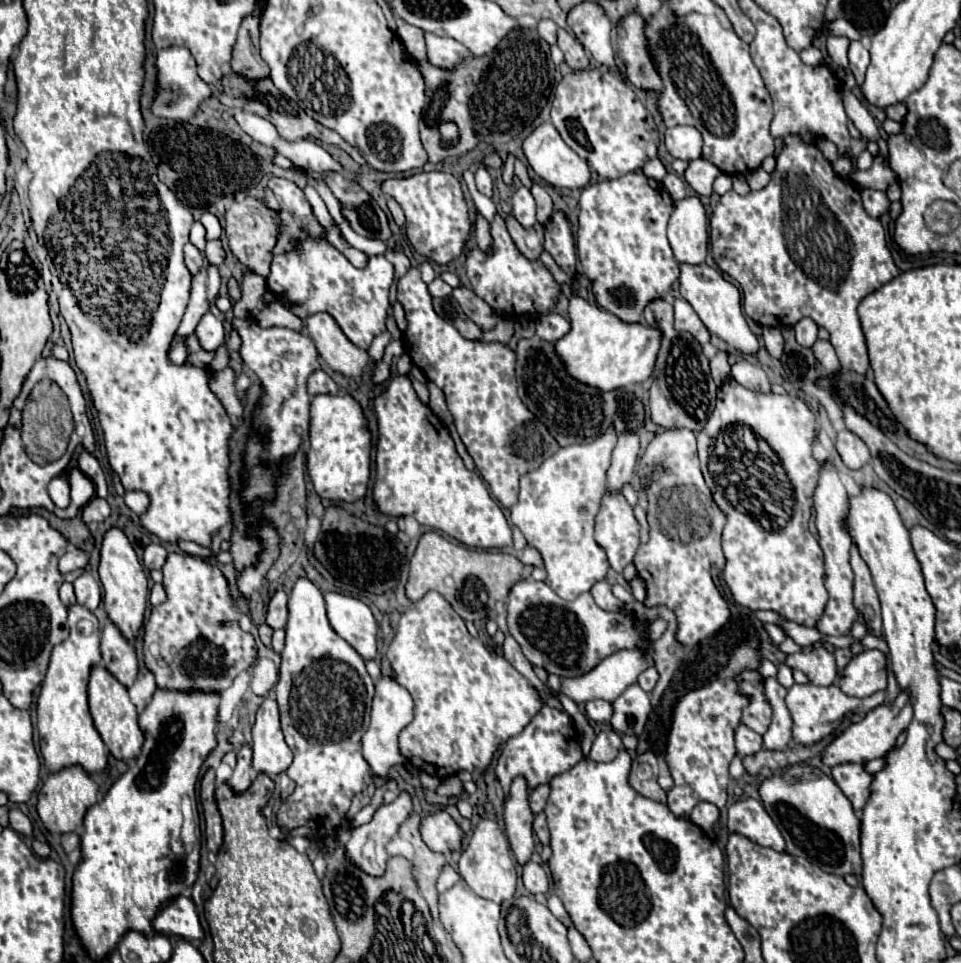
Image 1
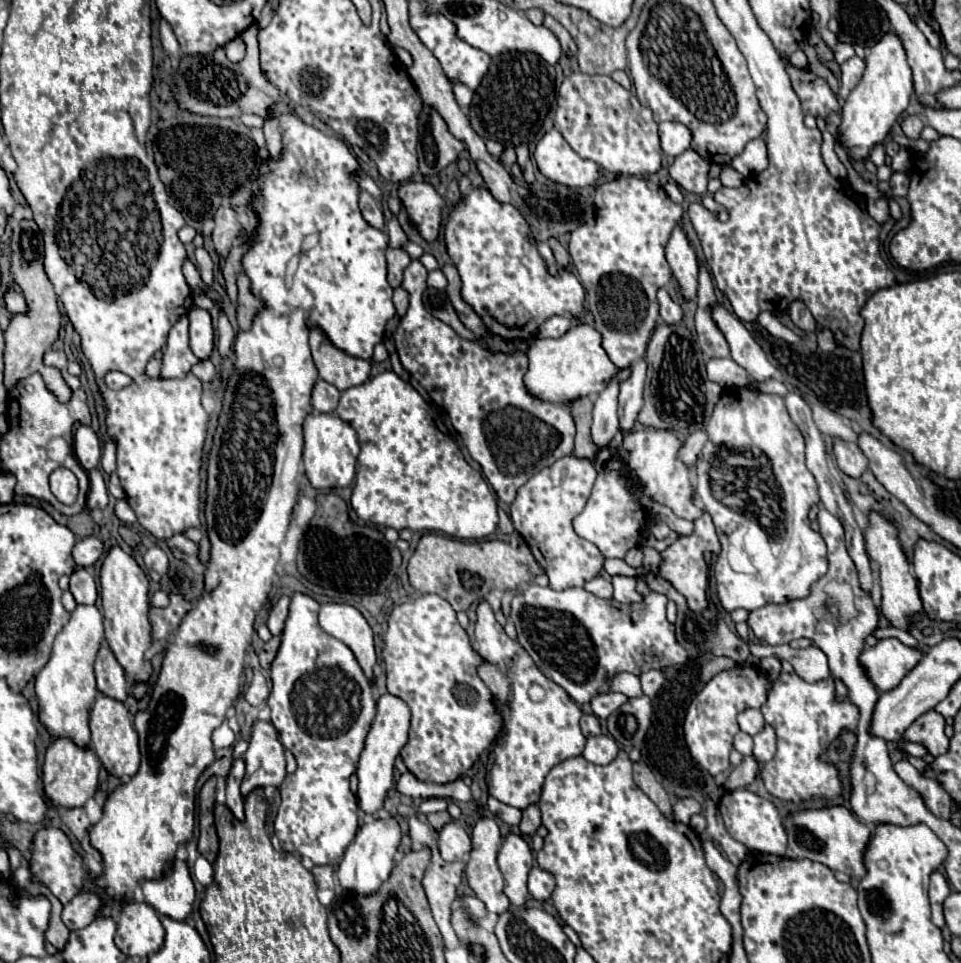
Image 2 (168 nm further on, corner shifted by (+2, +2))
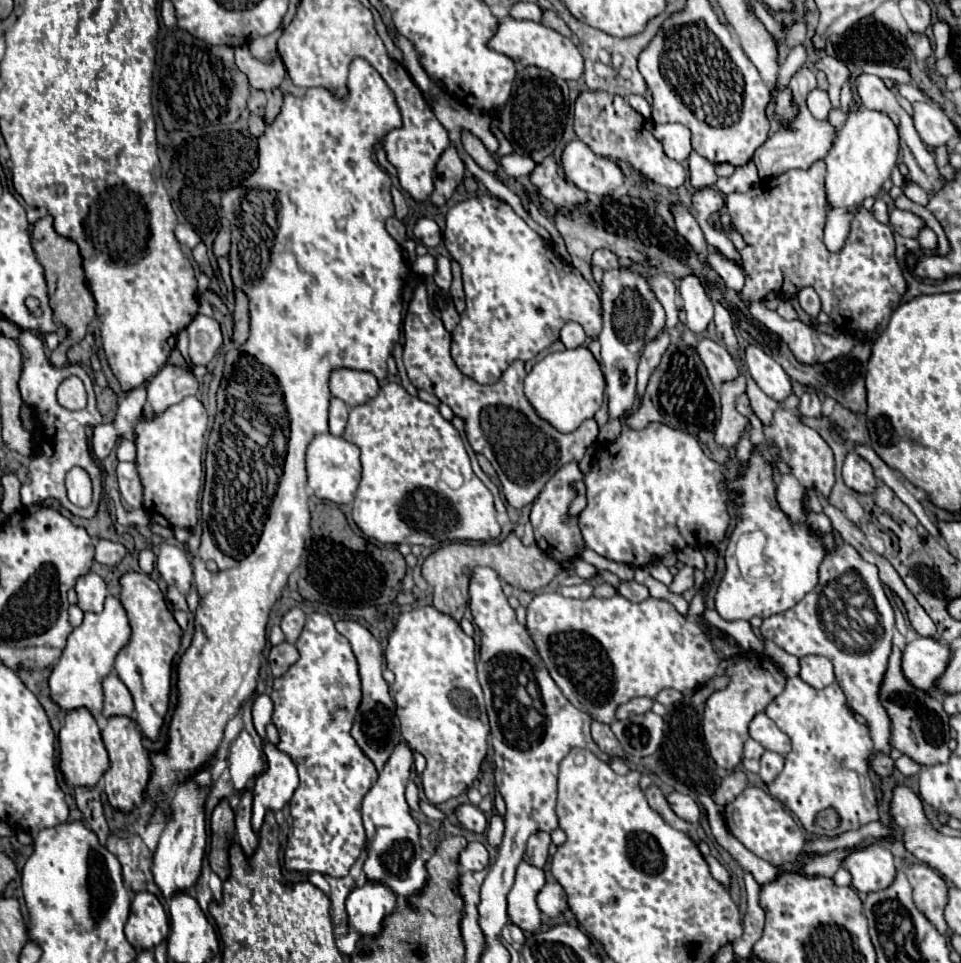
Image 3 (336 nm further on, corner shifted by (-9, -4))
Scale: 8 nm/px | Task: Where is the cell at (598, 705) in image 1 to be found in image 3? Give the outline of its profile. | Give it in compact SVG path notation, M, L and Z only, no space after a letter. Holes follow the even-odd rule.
M631 698L629 702L625 702L617 708L615 716L617 716L617 720L623 720L623 718L637 716L637 714L645 714L647 710L651 710L651 704L653 704L651 698Z

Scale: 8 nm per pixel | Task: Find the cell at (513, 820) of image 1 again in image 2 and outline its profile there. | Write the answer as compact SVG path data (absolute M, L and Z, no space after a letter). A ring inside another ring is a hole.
M510 834L498 852L498 868L504 876L504 894L510 904L518 908L522 908L528 900L526 880L532 866L534 858L528 842L520 834Z

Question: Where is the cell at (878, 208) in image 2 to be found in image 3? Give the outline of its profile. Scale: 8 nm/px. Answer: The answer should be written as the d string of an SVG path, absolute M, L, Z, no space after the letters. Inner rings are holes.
M897 208L889 214L889 224L891 224L893 232L897 232L901 236L909 236L909 238L915 238L919 228L925 226L925 222L919 216L915 216L913 212L897 210Z

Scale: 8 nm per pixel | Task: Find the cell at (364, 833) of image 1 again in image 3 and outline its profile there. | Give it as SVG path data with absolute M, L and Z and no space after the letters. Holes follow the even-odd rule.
M365 880L347 896L347 918L359 934L377 934L383 916L397 906L397 894L385 882Z

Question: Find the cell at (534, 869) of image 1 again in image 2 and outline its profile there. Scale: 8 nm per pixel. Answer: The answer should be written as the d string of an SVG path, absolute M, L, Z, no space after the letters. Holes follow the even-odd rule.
M534 866L528 876L528 892L538 902L548 900L554 892L554 876L550 872L544 872L542 868Z

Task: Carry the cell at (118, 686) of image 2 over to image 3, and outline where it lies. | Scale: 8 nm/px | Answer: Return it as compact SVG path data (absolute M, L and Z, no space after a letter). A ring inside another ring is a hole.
M109 674L103 680L103 694L105 694L105 702L103 702L103 716L133 716L133 702L131 702L131 694L127 690L127 686L123 686L123 682L119 682L117 674Z

